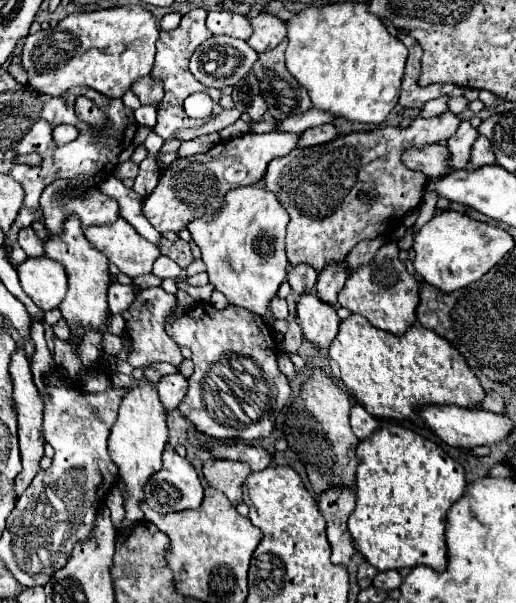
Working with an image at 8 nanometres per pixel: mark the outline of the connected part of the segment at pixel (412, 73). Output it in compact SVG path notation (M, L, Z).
M400 32L400 42L408 48L408 62L406 72L402 80L402 94L400 94L400 106L420 110L428 100L434 100L442 94L450 94L452 86L418 86L418 72L420 72L420 60L422 60L422 46L406 32Z

